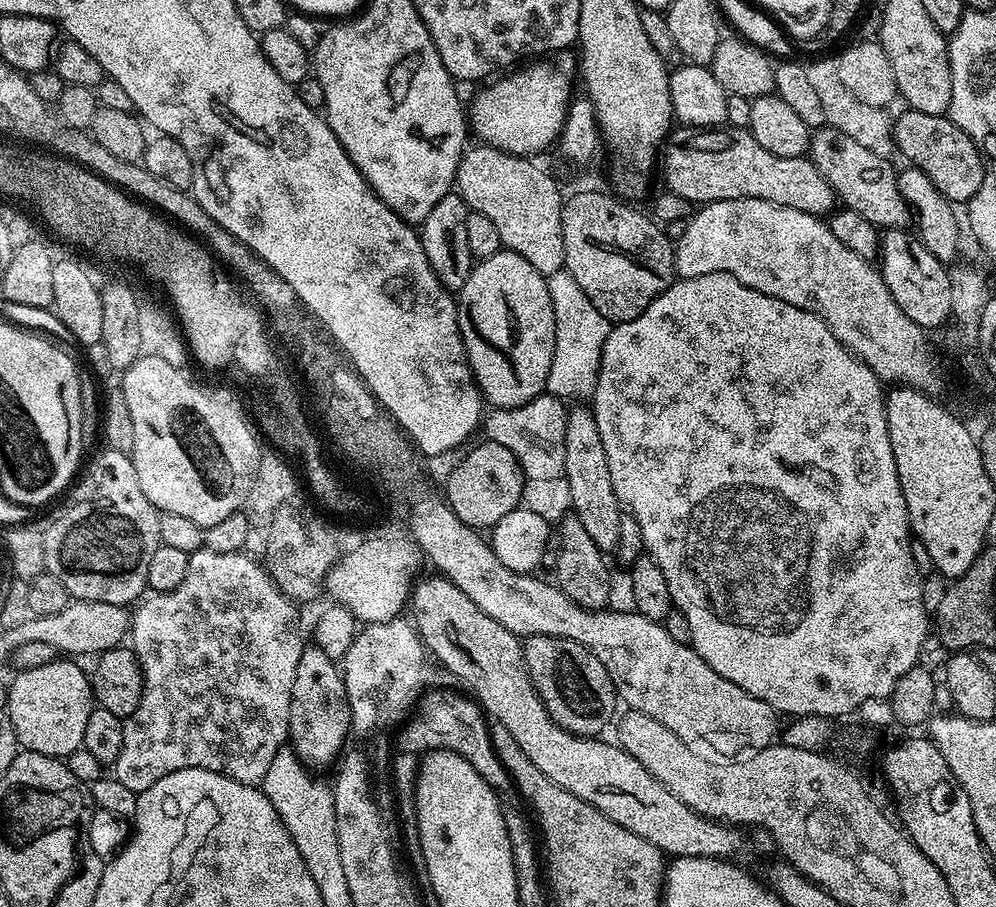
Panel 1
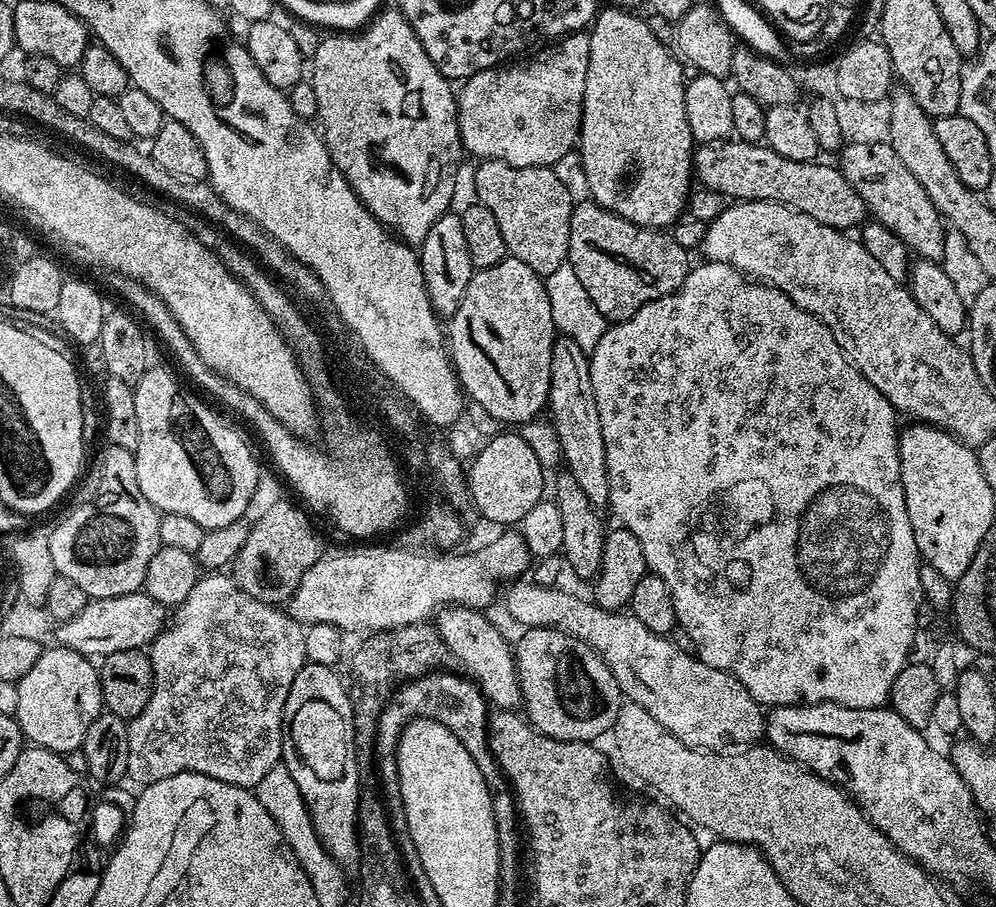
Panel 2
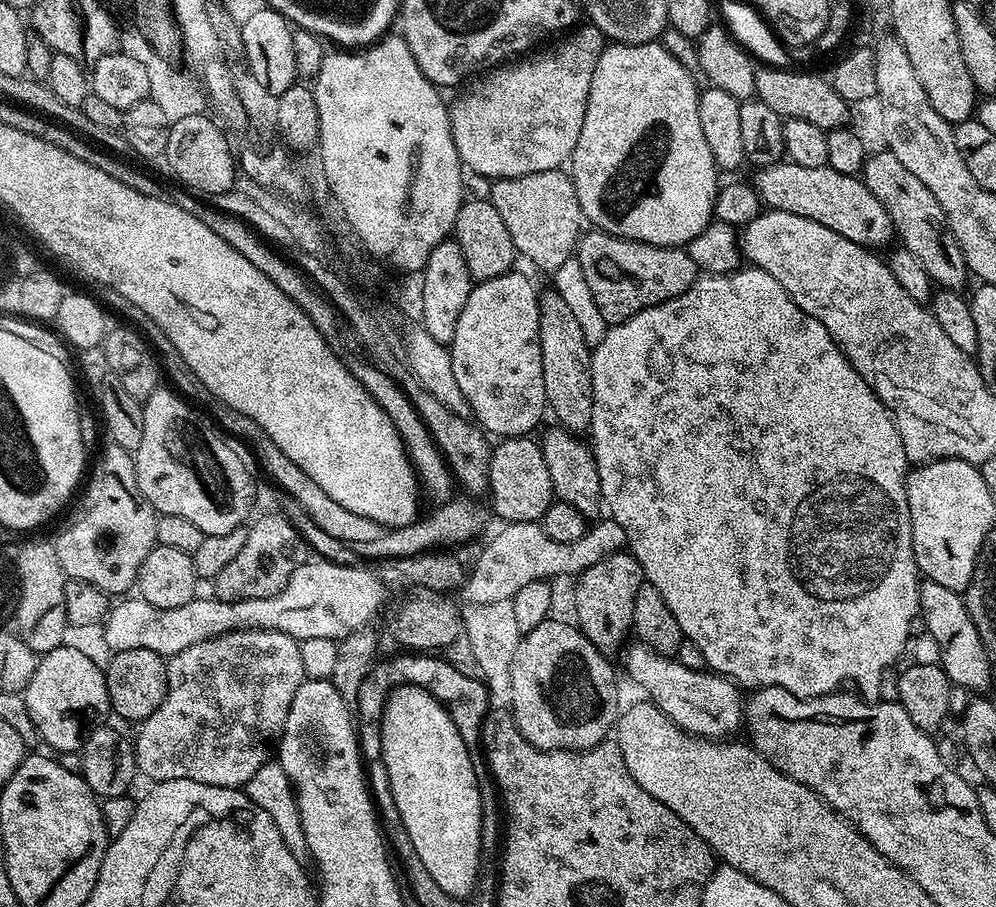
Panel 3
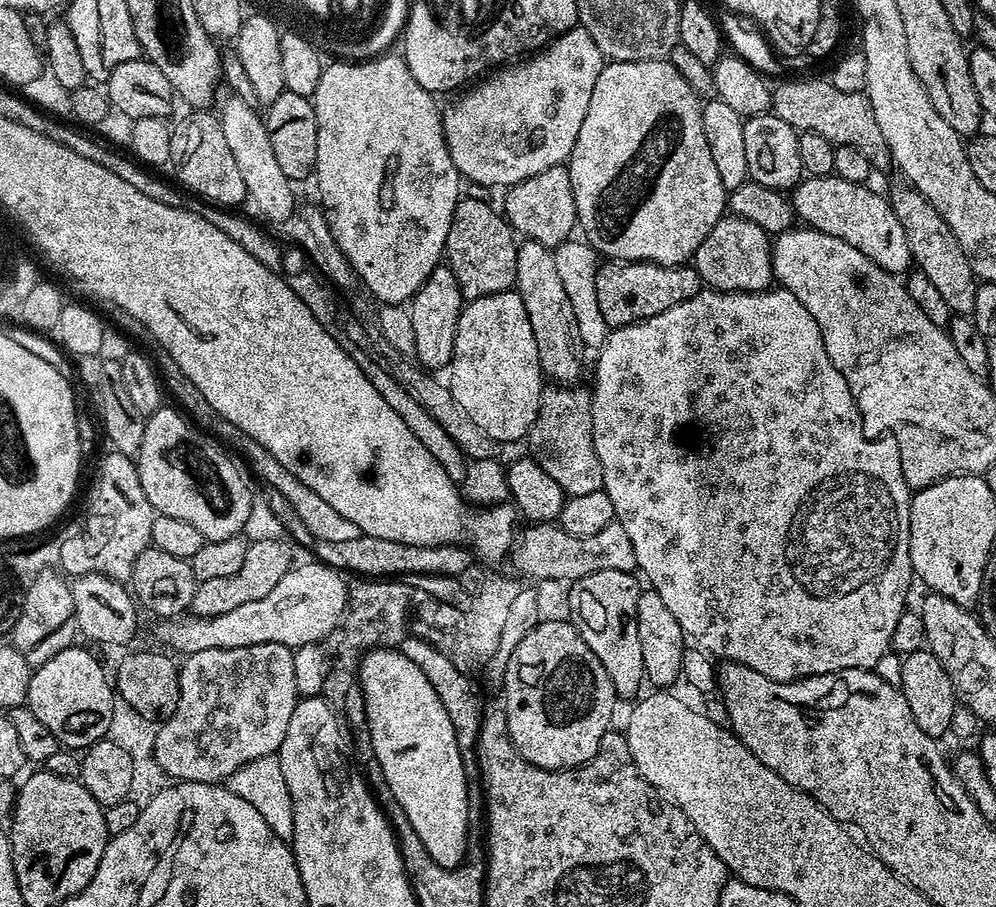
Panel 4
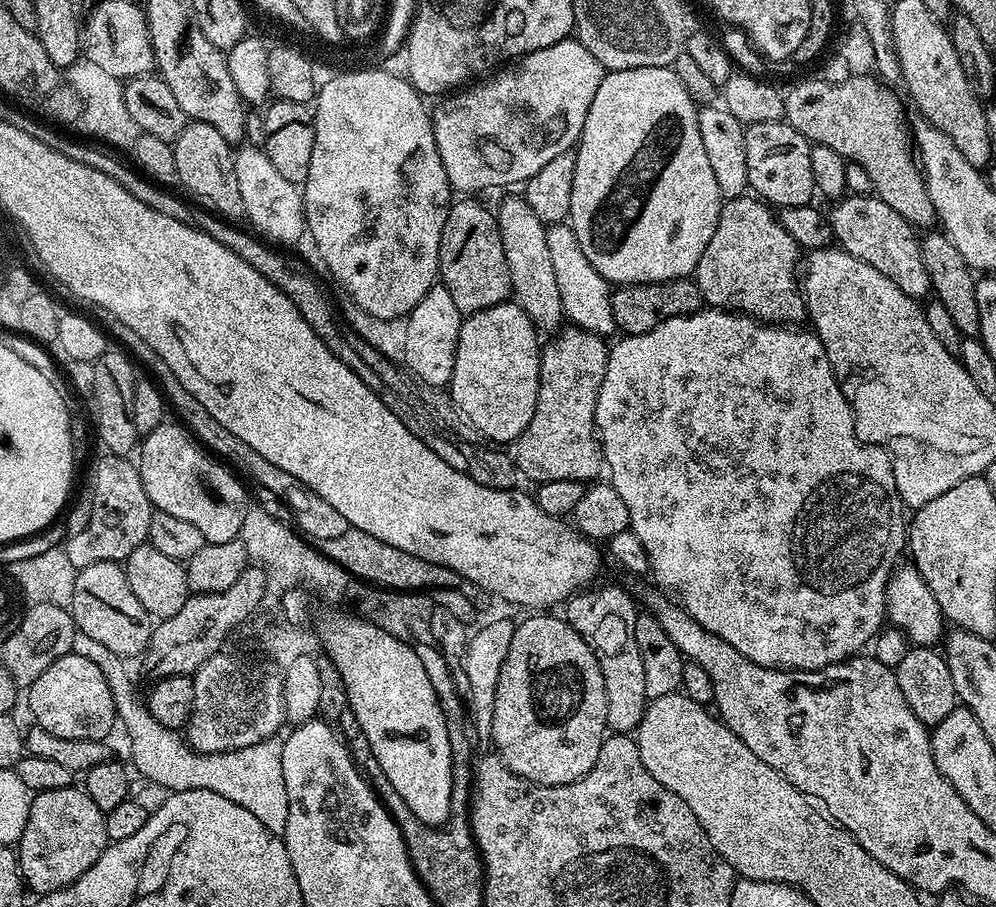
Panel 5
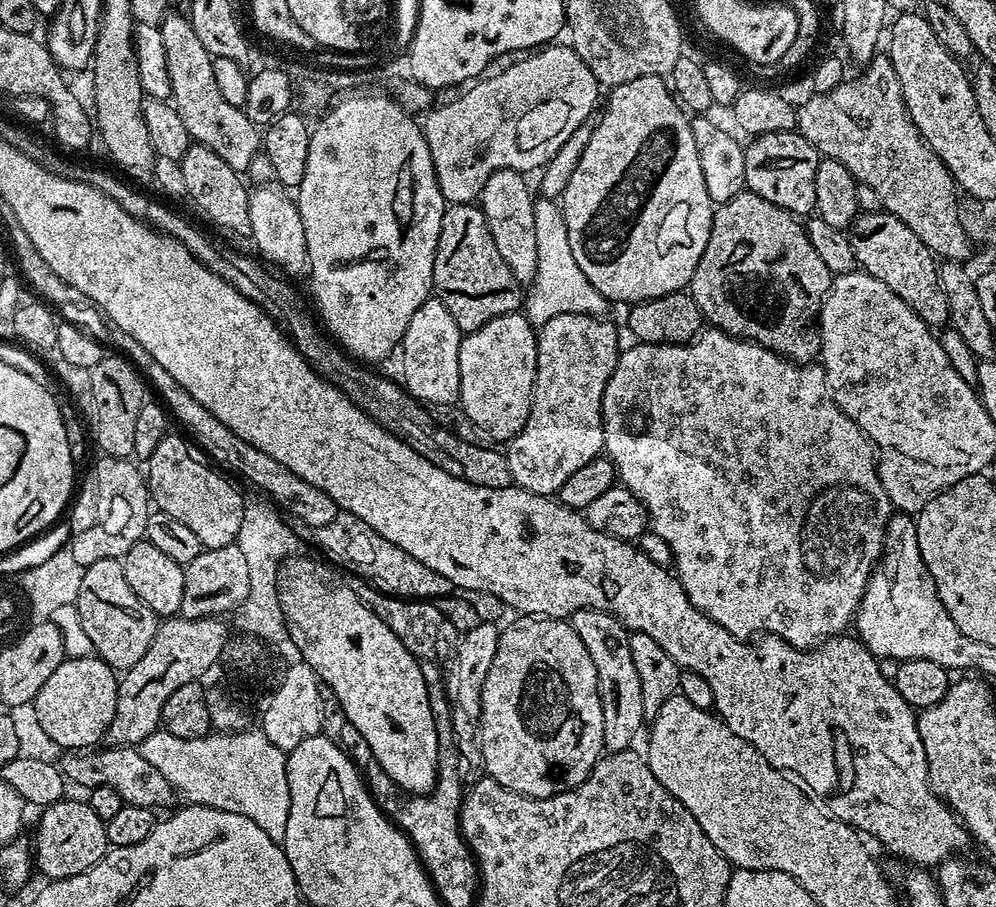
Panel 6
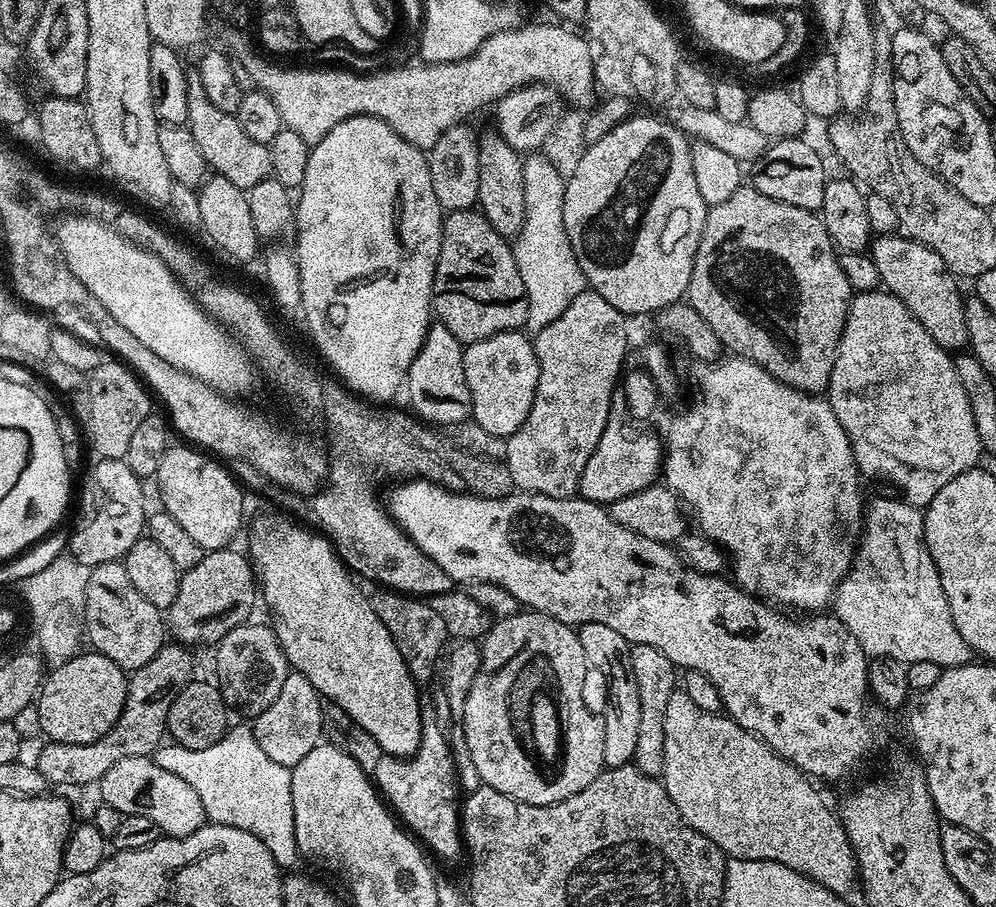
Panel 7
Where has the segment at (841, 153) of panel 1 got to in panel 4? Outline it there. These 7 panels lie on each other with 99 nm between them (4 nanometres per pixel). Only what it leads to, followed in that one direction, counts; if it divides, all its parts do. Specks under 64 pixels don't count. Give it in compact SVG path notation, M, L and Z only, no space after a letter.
M903 186L890 192L892 209L898 214L898 222L902 222L902 230L906 230L906 242L910 242L910 254L915 267L930 278L931 284L937 288L946 306L958 316L972 316L974 313L974 298L978 281L962 246L958 246L958 238L946 226L942 214L934 210L934 206L918 189Z

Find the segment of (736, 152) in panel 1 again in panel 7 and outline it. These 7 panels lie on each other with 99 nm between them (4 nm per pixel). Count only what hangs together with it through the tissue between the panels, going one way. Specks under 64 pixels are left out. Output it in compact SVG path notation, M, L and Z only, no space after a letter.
M880 234L870 245L870 255L874 266L878 266L881 285L907 306L938 346L953 350L967 345L965 297L960 296L957 277L934 250L903 234Z

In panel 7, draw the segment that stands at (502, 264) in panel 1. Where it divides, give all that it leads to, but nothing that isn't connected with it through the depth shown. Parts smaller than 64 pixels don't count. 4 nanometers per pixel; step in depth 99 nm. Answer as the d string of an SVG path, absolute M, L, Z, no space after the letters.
M520 330L499 332L490 338L475 340L465 347L464 369L466 386L470 386L471 419L488 434L505 438L513 436L518 426L526 422L526 414L530 414L538 390L540 367L535 343Z

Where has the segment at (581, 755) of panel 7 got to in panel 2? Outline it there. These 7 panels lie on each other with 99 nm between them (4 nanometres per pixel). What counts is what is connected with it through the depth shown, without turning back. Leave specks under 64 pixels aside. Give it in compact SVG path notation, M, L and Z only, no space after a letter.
M524 628L521 633L514 655L528 723L552 740L596 742L603 732L611 733L622 693L601 656L586 642L557 628Z

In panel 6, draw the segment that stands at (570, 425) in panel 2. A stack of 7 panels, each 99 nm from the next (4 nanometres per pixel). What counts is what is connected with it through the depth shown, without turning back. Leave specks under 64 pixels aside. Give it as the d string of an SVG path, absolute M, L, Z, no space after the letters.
M503 168L490 174L480 191L478 206L484 212L486 226L490 226L490 234L494 234L498 254L502 254L506 266L510 266L510 274L514 274L522 286L528 286L538 266L538 238L534 234L534 192L532 196L522 173L514 168Z

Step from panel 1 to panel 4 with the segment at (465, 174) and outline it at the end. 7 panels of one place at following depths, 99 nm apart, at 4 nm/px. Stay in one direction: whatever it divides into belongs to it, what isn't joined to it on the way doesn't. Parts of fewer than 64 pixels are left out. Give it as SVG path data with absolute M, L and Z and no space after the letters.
M564 164L550 166L542 170L542 174L534 174L511 185L505 192L508 193L504 196L502 215L513 233L519 234L524 240L533 240L555 250L563 240L569 239L577 231L574 190L570 186L570 174Z

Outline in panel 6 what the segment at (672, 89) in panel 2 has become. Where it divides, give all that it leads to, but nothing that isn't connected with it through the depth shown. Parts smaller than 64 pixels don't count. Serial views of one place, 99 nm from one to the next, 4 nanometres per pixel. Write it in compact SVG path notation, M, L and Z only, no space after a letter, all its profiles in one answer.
M643 76L630 82L622 82L617 88L607 93L608 105L599 113L600 121L595 121L590 142L586 142L586 150L582 150L582 158L578 158L578 167L570 182L566 182L566 190L562 197L562 207L566 218L566 234L570 234L570 250L574 250L574 258L582 274L590 278L590 286L598 290L610 302L616 300L623 306L641 304L643 300L662 298L671 292L685 291L692 283L692 275L698 266L698 258L702 258L702 250L706 250L706 242L710 242L712 229L712 213L714 205L710 194L706 194L706 181L702 179L702 166L698 162L698 149L694 146L692 121L671 87L659 76Z

